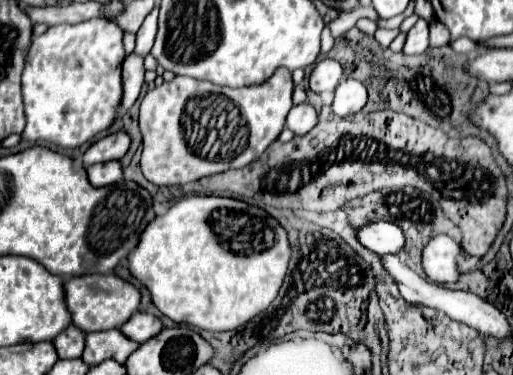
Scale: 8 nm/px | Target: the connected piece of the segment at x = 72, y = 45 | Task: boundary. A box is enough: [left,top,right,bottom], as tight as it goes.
[21,18,125,148]

